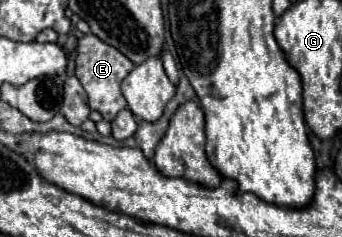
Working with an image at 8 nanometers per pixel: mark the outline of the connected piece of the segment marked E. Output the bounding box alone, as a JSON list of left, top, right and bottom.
[75,34,133,122]

